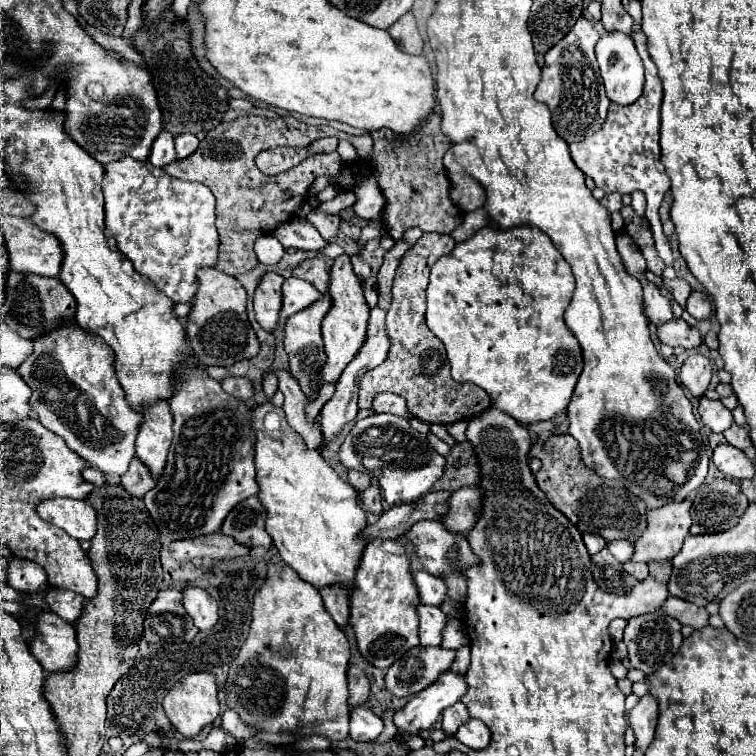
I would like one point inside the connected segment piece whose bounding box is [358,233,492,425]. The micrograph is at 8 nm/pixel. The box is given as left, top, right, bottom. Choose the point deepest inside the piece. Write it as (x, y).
(424, 382)

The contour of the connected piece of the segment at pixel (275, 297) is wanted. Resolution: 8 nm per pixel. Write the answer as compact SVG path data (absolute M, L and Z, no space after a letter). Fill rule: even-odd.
M266 273L254 293L254 313L262 329L274 333L282 309L282 283L284 277L278 273Z

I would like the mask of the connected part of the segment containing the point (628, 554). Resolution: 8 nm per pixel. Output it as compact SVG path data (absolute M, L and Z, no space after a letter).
M618 541L618 543L608 543L608 549L612 551L612 555L620 561L626 563L632 559L634 555L634 545L630 541Z

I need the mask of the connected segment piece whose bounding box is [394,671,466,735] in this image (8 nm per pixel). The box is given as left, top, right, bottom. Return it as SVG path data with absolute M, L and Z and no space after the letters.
M448 671L446 675L442 675L442 679L438 679L438 683L432 683L430 687L414 695L406 703L406 707L396 711L394 723L400 731L410 735L418 735L420 731L432 729L440 713L446 707L460 701L464 691L466 691L464 677Z

